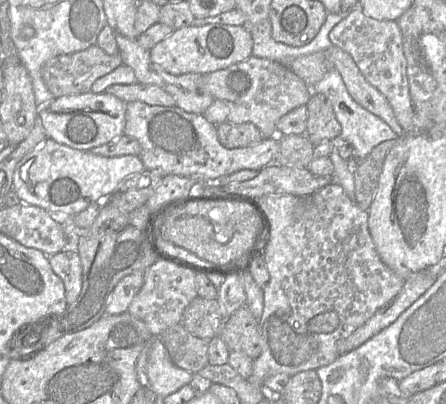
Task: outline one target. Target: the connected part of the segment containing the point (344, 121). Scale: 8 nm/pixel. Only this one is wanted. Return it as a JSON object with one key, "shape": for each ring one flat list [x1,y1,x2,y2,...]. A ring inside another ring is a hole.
{"shape":[[329,68,324,77,311,87,313,93,321,93,331,102,334,115,341,125,338,141,349,142,353,146,353,155,347,160,348,168,354,172,360,160,365,159,372,149,386,140,397,140,398,136,388,124,376,115,359,105,348,93,347,88,338,71]]}

